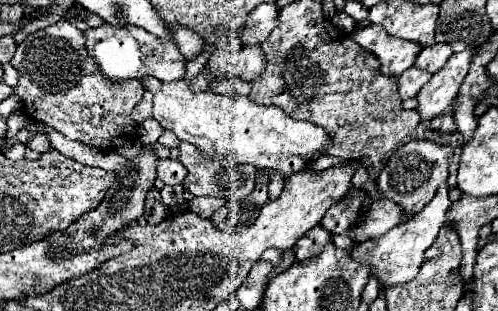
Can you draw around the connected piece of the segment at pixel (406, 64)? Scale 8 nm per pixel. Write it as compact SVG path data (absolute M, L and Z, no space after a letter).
M370 24L366 28L356 28L352 32L352 40L372 52L380 60L380 74L384 76L400 76L408 70L418 52L422 50L420 44L408 44L406 40L396 40L384 32L384 28Z

